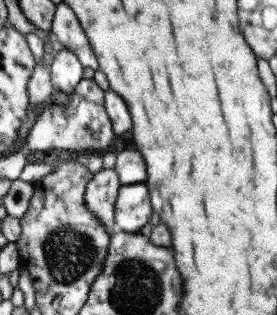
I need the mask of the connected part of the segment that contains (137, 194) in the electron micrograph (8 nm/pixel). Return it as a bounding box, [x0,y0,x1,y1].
[113,183,152,233]

